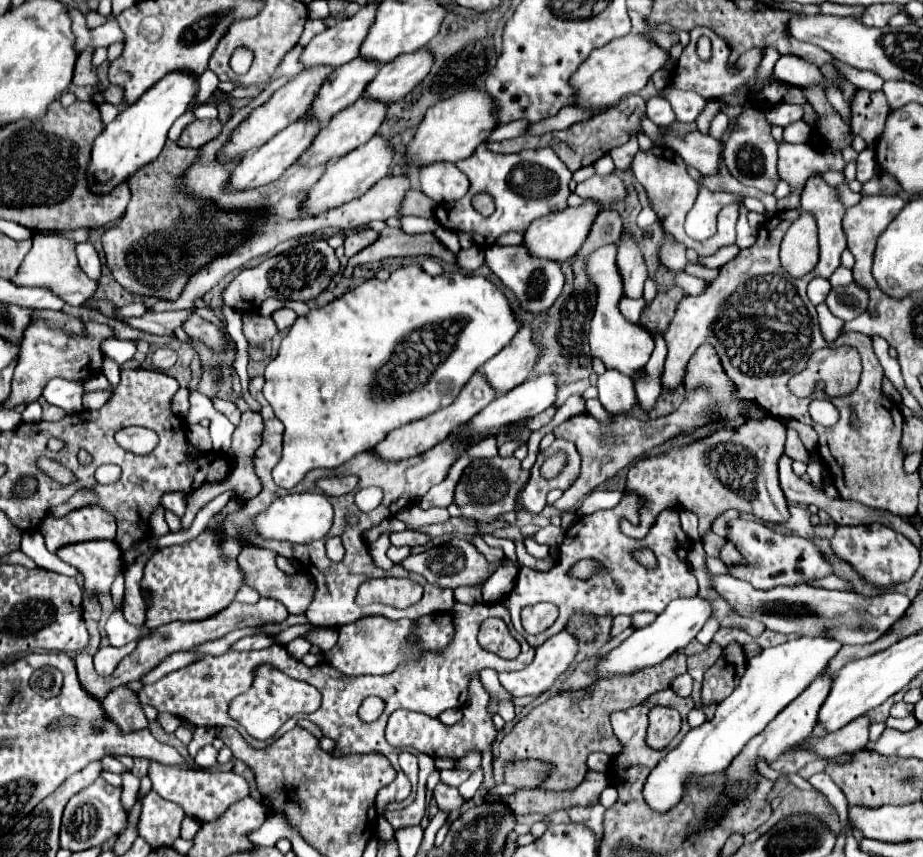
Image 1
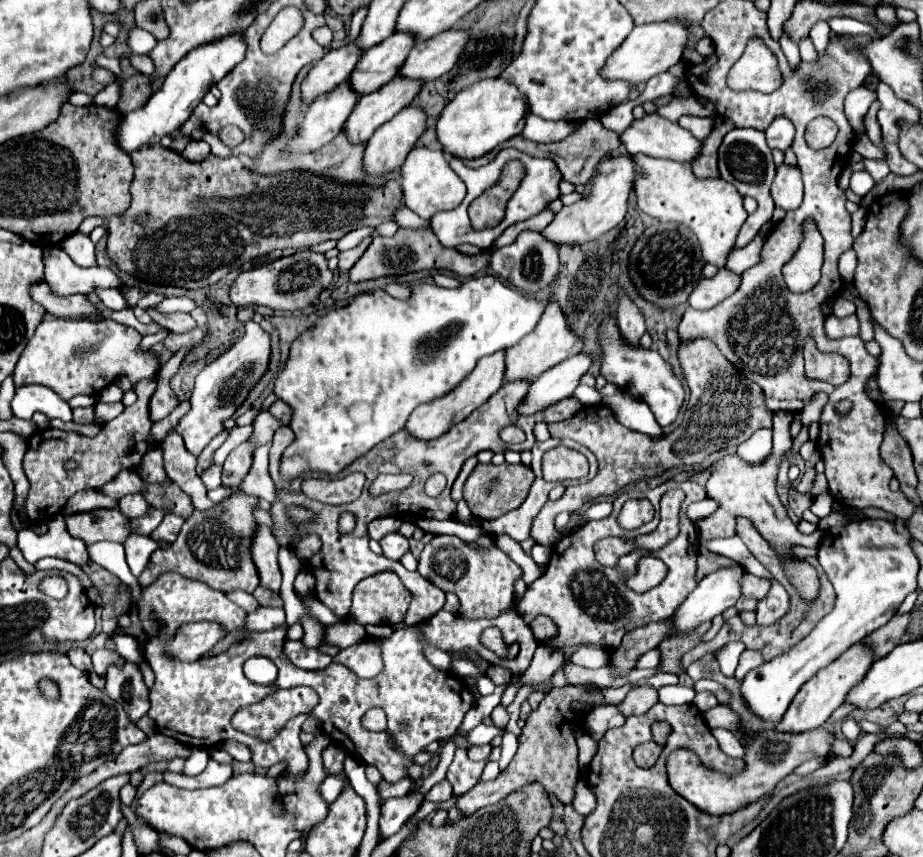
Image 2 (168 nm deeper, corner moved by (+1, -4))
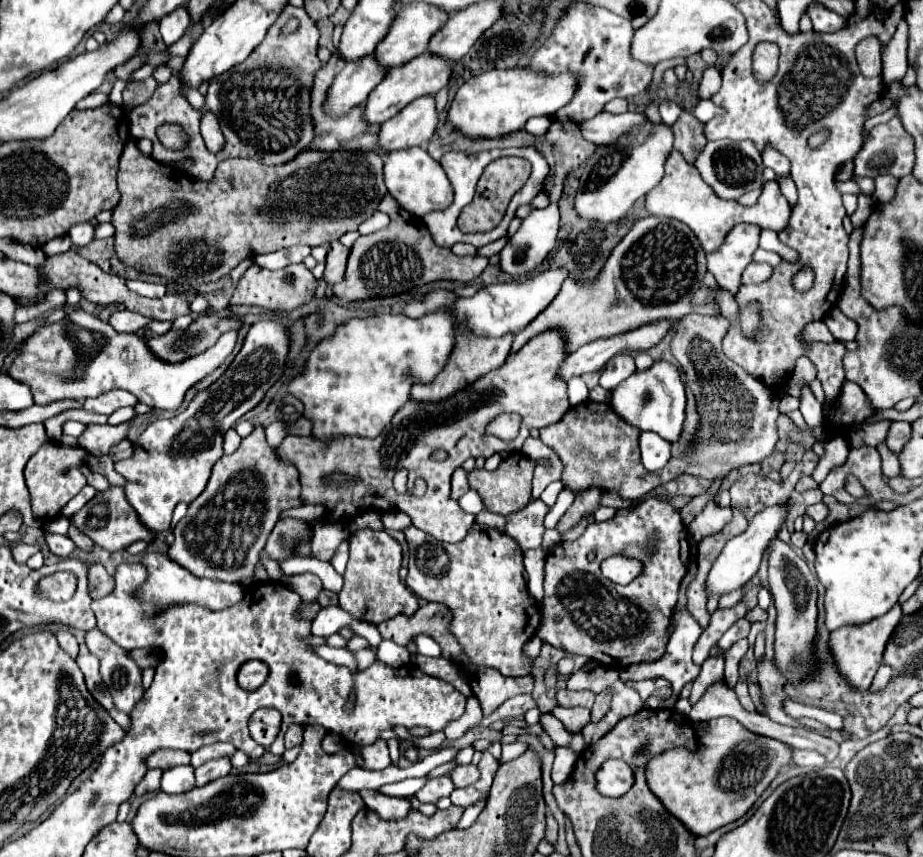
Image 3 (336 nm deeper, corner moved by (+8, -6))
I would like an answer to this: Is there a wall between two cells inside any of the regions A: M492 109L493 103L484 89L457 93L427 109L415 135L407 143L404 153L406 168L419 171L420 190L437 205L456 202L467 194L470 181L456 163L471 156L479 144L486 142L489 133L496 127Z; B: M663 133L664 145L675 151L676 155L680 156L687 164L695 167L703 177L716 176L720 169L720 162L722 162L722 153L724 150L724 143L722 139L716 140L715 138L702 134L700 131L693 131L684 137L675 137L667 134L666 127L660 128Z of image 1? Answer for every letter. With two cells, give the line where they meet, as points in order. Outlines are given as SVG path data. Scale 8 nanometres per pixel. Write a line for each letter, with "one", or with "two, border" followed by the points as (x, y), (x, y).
A: two, border (455, 163), (436, 162), (424, 165), (418, 170)
B: one

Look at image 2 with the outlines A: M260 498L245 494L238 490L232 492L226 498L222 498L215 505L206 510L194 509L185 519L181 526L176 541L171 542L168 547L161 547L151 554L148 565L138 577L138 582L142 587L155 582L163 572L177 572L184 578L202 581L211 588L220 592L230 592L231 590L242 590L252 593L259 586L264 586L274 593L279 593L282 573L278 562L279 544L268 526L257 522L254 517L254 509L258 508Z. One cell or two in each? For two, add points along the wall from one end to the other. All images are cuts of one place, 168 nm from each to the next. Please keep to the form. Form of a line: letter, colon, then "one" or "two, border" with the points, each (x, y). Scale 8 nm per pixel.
A: two, border (258, 522), (253, 536), (251, 556), (258, 570), (261, 585)

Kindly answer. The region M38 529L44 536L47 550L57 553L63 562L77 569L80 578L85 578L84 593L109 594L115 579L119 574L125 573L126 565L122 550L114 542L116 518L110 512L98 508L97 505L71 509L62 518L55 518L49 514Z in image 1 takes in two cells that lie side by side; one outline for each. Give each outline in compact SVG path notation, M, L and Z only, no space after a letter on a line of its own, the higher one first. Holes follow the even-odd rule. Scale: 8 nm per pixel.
M97 505L71 509L62 518L47 515L38 526L44 536L47 550L56 553L59 548L79 542L114 540L116 518Z
M95 540L63 546L57 556L85 578L84 593L109 594L115 579L124 574L122 550L114 540Z

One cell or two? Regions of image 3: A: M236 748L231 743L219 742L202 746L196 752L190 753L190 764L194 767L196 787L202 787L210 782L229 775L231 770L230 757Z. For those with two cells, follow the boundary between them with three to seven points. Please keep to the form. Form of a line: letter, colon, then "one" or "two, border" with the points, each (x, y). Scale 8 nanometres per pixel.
A: two, border (229, 757), (208, 759), (194, 769)

